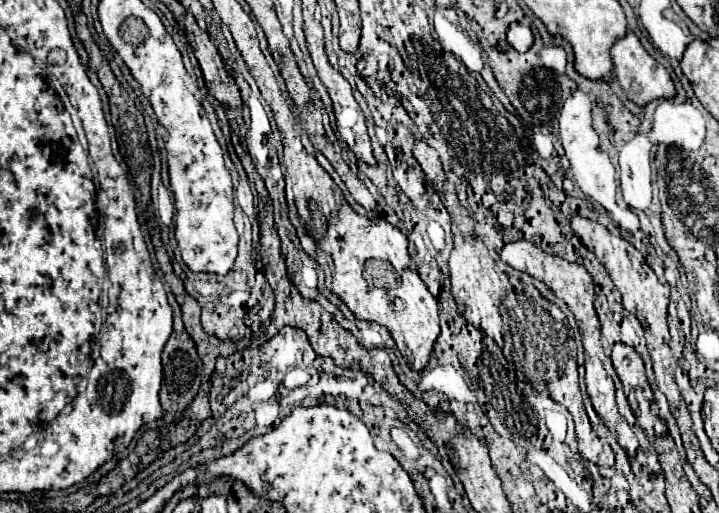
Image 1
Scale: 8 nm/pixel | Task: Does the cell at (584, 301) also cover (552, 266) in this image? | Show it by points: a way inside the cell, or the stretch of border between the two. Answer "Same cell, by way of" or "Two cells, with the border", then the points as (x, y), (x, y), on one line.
Same cell, by way of (582, 298)

